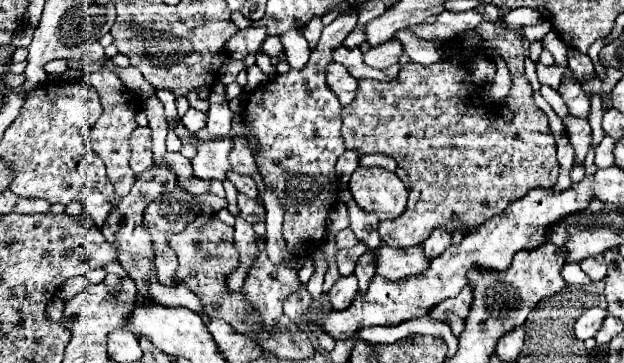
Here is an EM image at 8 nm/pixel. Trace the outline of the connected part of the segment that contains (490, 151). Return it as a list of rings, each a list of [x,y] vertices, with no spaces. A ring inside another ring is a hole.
[[[482,20],[482,22],[474,28],[474,32],[482,38],[482,46],[480,46],[480,48],[496,50],[498,56],[506,62],[506,66],[508,66],[508,70],[510,70],[512,88],[510,88],[510,92],[508,92],[508,96],[506,96],[506,100],[504,100],[502,104],[496,104],[496,102],[488,104],[486,100],[482,100],[484,90],[482,90],[480,84],[474,84],[472,74],[470,74],[470,62],[474,62],[474,60],[466,60],[464,56],[460,56],[460,54],[462,54],[462,52],[460,52],[460,46],[444,46],[444,52],[442,52],[442,60],[444,60],[444,62],[436,62],[436,64],[430,64],[430,66],[416,64],[416,62],[408,62],[408,64],[400,66],[398,80],[392,80],[392,82],[360,80],[360,82],[358,82],[356,98],[354,98],[348,106],[342,108],[342,138],[344,138],[346,148],[348,148],[348,150],[356,150],[360,156],[366,156],[366,154],[386,154],[386,156],[392,156],[392,158],[398,162],[398,166],[404,168],[404,170],[408,172],[408,176],[410,176],[412,186],[410,186],[410,196],[408,196],[408,206],[406,206],[406,210],[402,212],[402,216],[398,216],[398,218],[394,218],[394,220],[384,220],[384,222],[380,222],[380,228],[378,228],[382,242],[388,244],[388,246],[394,246],[394,248],[418,246],[418,244],[422,244],[422,242],[430,236],[430,232],[432,232],[434,228],[438,228],[438,226],[444,226],[444,228],[450,228],[450,230],[464,228],[466,232],[476,230],[476,226],[480,226],[484,220],[492,218],[494,214],[504,212],[504,208],[506,208],[508,204],[512,204],[514,200],[518,200],[520,196],[524,196],[528,190],[532,190],[532,188],[550,188],[550,186],[554,186],[556,180],[558,180],[560,166],[558,166],[558,160],[556,160],[556,144],[554,144],[554,136],[552,136],[550,126],[548,126],[548,116],[534,104],[534,98],[532,98],[534,90],[532,90],[532,86],[530,86],[530,82],[528,82],[526,74],[524,74],[524,60],[526,60],[526,52],[528,52],[524,38],[520,36],[520,32],[508,30],[508,28],[500,26],[500,22],[488,22],[488,20]],[[502,106],[506,106],[506,108],[514,114],[514,118],[512,118],[510,122],[504,122],[504,120],[502,120]]]

